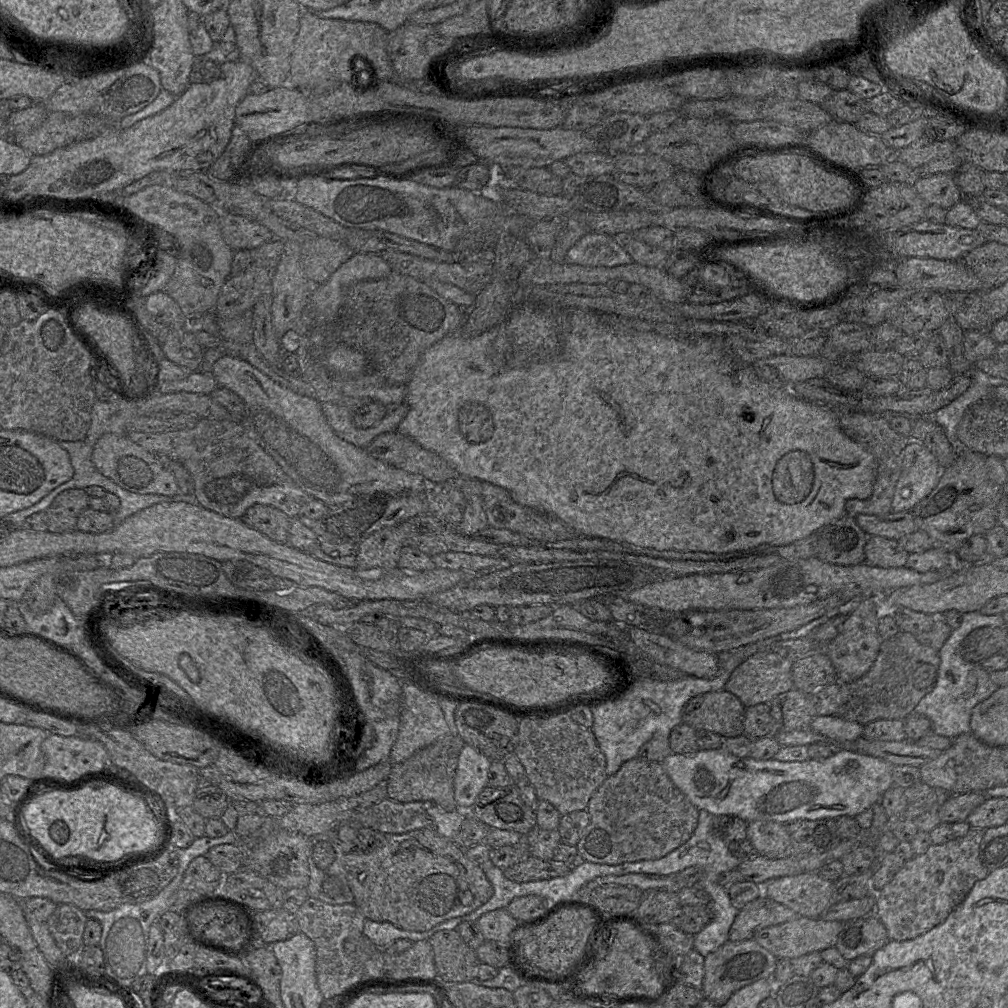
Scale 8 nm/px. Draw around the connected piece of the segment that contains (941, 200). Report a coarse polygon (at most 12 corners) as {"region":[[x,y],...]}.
{"region":[[951,173],[921,176],[913,188],[947,210],[962,199]]}

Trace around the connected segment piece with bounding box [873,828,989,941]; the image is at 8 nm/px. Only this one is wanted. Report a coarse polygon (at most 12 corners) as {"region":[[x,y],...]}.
{"region":[[985,829],[932,844],[874,893],[890,940],[940,925],[988,875]]}

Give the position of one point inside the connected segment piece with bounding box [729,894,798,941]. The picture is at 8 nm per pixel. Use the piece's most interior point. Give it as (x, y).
(763, 912)

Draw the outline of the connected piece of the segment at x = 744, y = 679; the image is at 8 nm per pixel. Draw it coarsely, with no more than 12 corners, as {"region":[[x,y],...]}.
{"region":[[759,651],[724,689],[743,706],[769,702],[794,687],[793,661]]}

